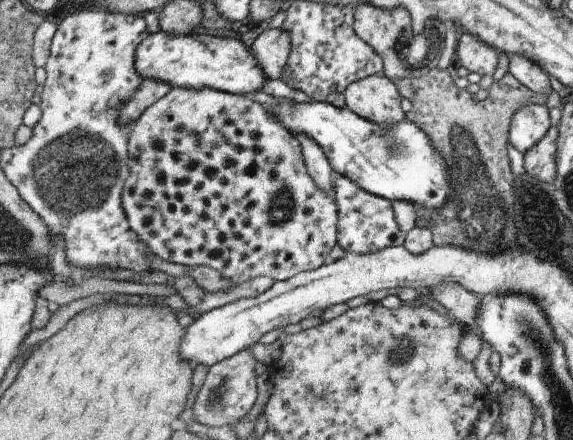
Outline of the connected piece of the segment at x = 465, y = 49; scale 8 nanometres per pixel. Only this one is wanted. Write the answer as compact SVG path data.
M465 32L465 36L461 36L461 44L457 44L457 56L461 66L471 74L479 74L479 78L493 74L497 66L497 50L489 44L483 44L471 32Z

